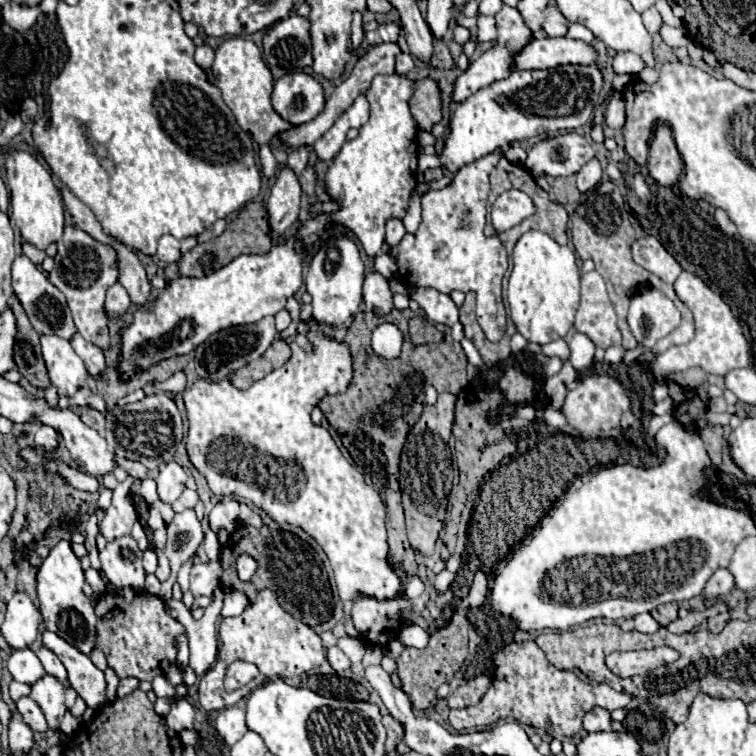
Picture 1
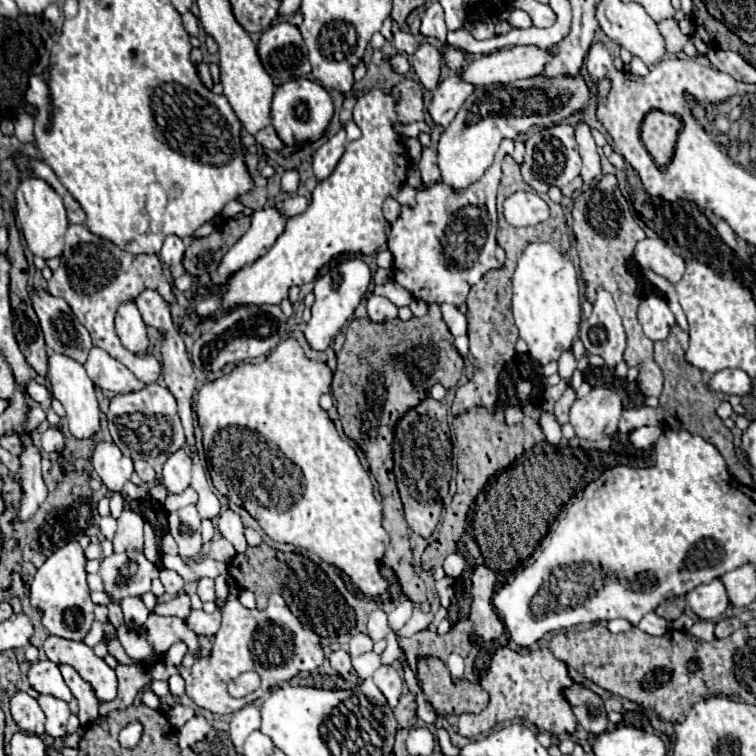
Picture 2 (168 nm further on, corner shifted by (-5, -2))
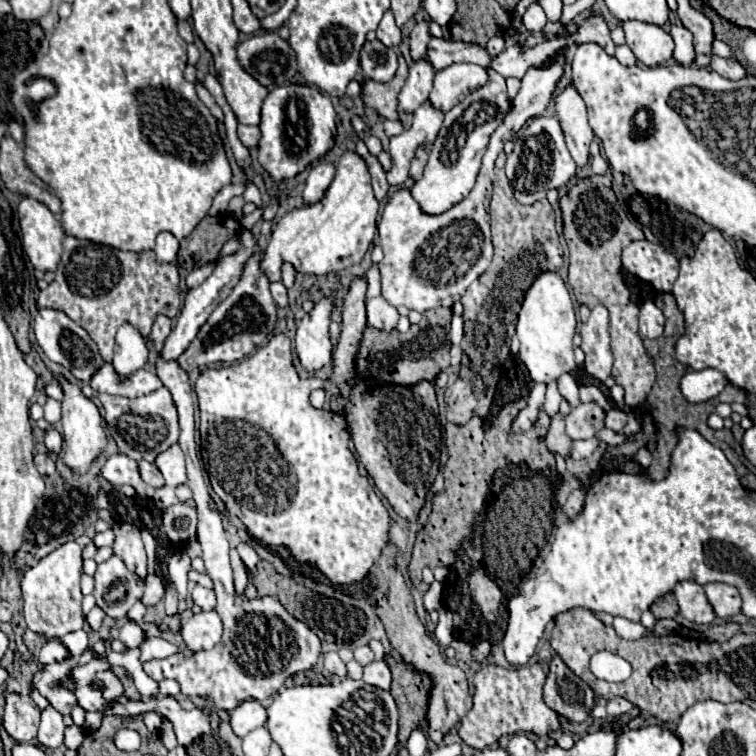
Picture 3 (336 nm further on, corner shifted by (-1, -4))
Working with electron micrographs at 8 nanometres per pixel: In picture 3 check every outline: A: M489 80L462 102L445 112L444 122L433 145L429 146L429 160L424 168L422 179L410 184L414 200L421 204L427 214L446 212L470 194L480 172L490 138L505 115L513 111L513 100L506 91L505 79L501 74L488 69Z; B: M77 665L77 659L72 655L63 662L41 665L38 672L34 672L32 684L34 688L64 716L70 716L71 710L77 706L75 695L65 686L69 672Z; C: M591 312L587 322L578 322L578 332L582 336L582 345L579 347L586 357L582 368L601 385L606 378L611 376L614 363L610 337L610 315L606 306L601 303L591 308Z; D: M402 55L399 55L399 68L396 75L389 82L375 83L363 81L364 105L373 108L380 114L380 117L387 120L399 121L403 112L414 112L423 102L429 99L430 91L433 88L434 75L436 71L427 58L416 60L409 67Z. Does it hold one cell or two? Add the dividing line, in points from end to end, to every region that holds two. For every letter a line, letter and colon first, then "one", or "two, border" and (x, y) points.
A: one
B: one
C: one
D: two, border (409, 67), (405, 84), (397, 95), (397, 108), (400, 113)

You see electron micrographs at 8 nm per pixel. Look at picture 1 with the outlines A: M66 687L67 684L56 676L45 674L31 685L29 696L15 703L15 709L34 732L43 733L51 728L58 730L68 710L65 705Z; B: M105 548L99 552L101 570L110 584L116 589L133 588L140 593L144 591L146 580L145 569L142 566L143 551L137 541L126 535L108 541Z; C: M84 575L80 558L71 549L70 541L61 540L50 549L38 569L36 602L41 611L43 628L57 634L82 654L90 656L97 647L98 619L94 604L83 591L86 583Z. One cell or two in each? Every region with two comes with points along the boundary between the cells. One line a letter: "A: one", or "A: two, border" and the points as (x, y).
A: two, border (28, 696), (38, 705), (50, 728)
B: one
C: one

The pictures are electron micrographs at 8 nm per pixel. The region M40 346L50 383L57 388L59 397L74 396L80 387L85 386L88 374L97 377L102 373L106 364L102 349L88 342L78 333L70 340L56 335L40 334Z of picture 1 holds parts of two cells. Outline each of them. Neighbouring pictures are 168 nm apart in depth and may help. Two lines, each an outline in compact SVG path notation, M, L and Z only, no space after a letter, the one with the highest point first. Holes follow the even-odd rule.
M78 333L70 339L70 344L77 356L83 360L88 374L97 377L102 373L106 364L102 349L88 342Z
M40 334L40 346L50 383L57 388L58 396L74 396L80 387L85 386L88 372L83 360L73 350L70 340Z

